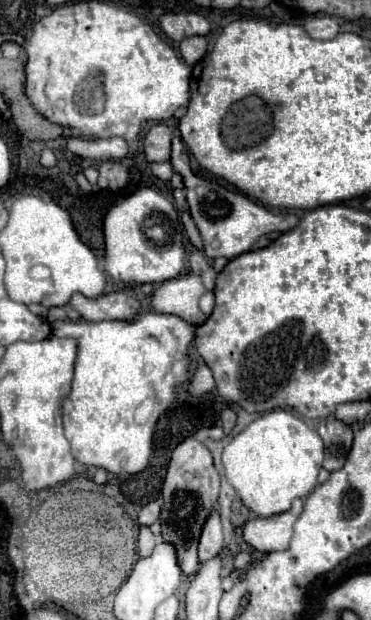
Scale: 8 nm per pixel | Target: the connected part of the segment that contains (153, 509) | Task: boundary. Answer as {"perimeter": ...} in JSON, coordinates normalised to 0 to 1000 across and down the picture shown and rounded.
{"perimeter":[[[410,808],[410,811],[399,811],[377,824],[372,840],[377,840],[377,847],[410,847],[415,840],[426,840],[426,834],[431,834],[431,811],[426,808]]]}

